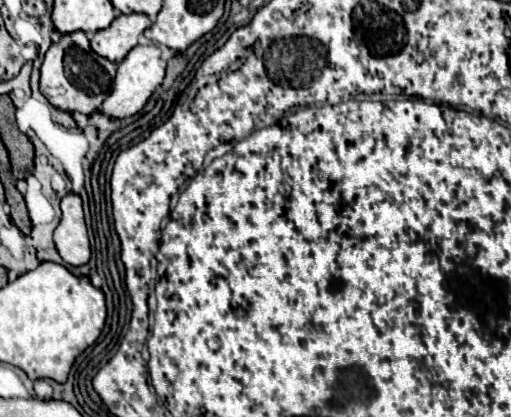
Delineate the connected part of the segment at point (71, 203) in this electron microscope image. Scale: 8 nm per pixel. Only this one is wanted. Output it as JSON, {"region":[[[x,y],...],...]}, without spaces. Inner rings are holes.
{"region":[[[68,194],[60,202],[62,220],[54,232],[54,244],[62,260],[70,266],[82,266],[90,260],[90,242],[78,194]]]}

